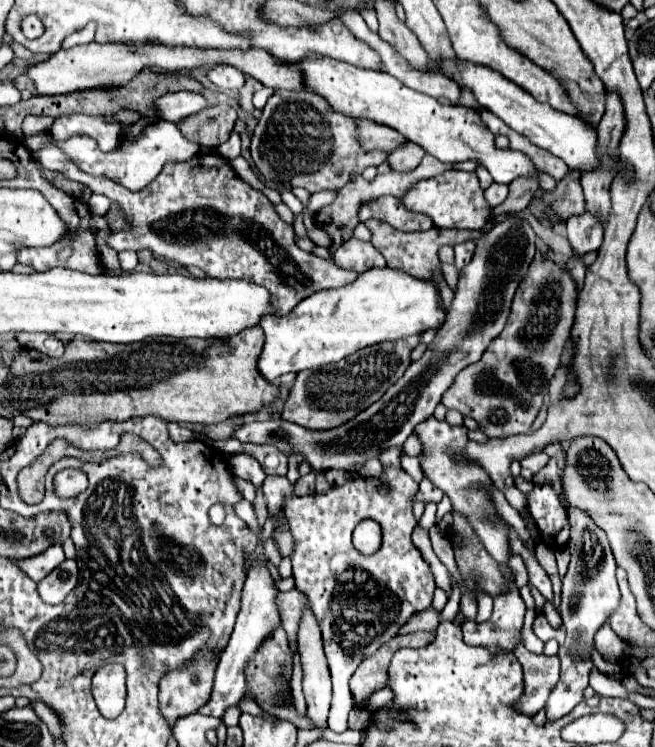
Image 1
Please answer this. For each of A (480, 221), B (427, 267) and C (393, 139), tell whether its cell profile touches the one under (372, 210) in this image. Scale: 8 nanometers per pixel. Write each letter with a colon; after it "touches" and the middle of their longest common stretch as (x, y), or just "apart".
A: touches (416, 212)
B: touches (397, 228)
C: apart

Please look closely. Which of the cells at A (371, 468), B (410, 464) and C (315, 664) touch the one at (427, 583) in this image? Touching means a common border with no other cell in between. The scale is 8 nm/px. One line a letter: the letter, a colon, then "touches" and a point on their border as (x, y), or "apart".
A: touches (374, 476)
B: touches (409, 475)
C: touches (326, 662)

